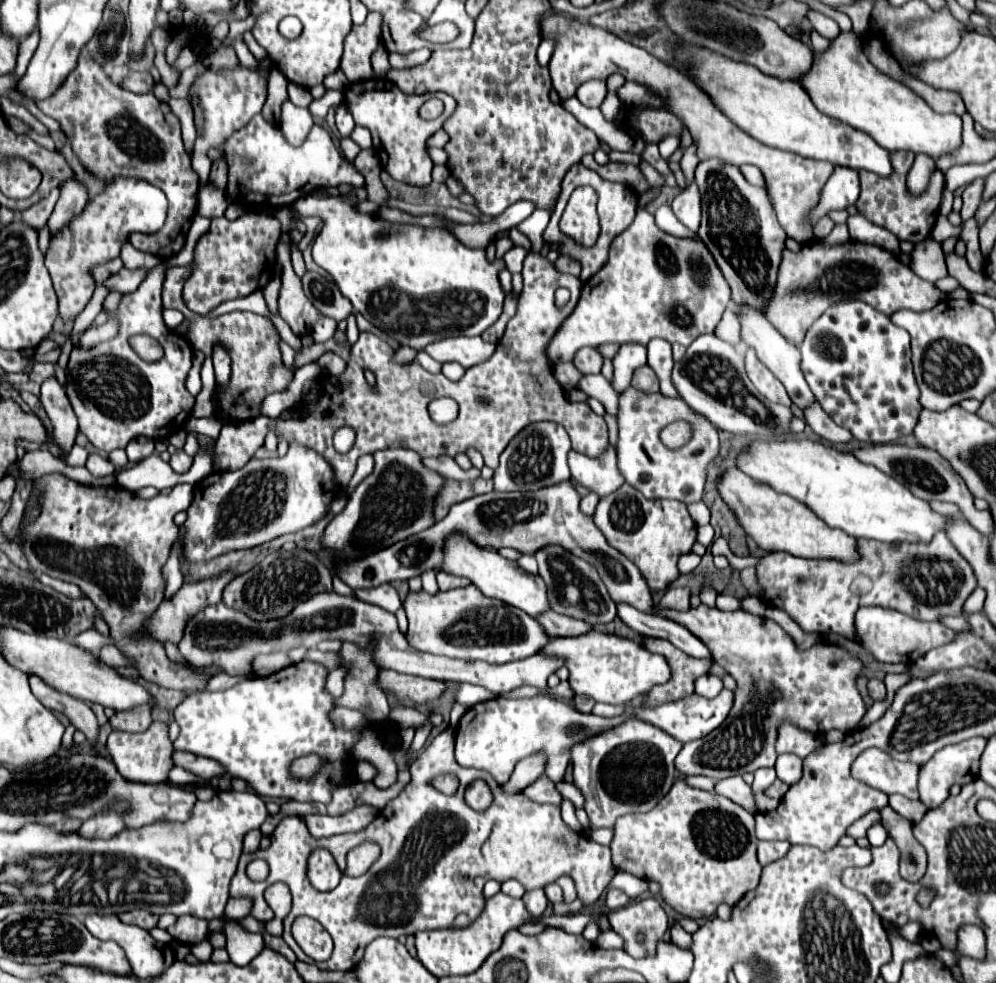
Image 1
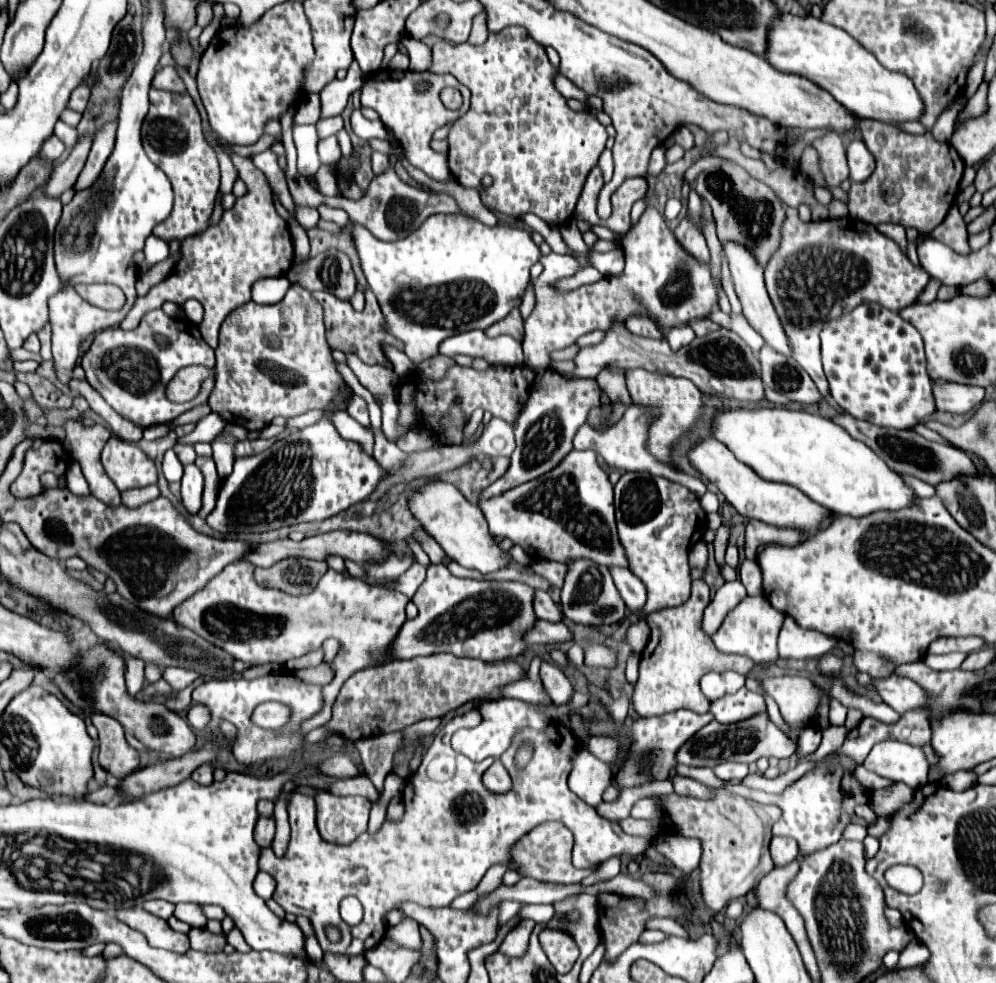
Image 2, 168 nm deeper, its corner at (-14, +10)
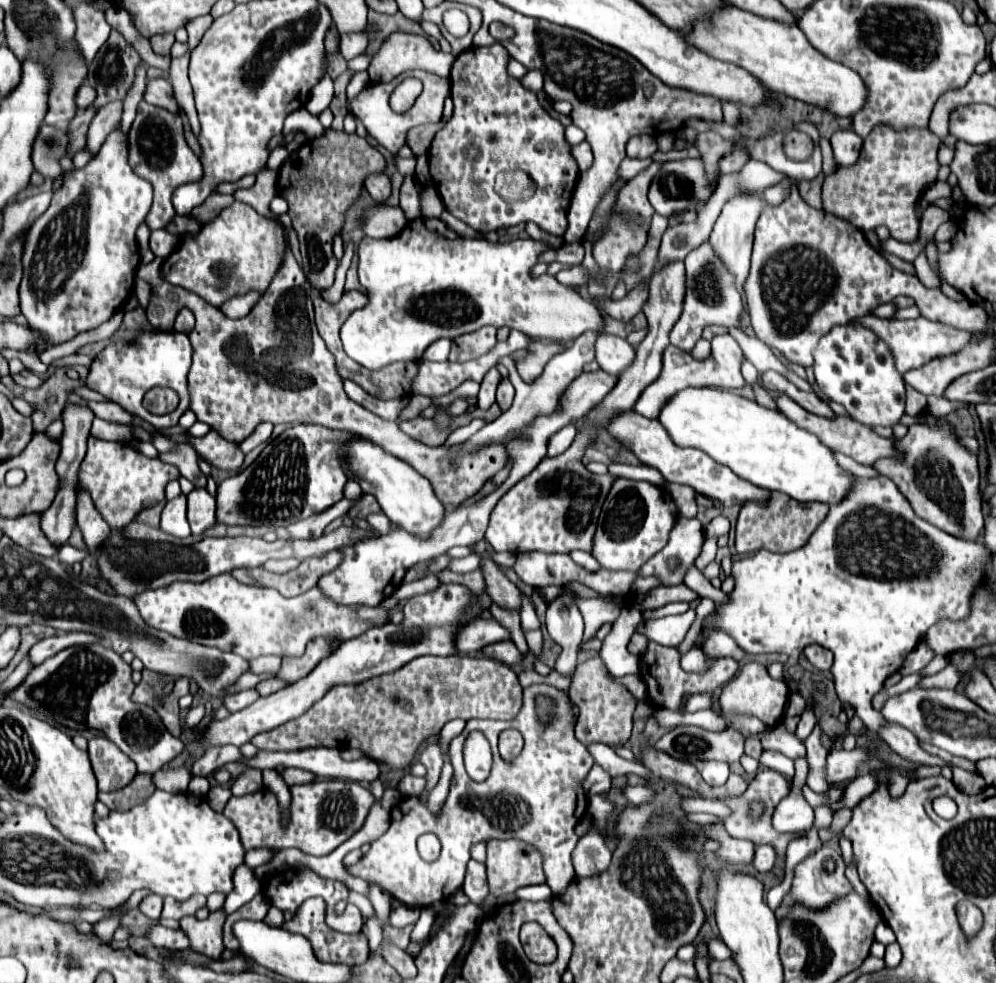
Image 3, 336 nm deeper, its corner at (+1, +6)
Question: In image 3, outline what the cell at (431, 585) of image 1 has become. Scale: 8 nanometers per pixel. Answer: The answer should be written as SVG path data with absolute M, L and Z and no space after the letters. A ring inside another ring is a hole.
M371 513L371 515L367 517L367 523L369 523L373 529L377 529L381 535L393 533L393 527L391 527L389 517L385 517L383 513Z

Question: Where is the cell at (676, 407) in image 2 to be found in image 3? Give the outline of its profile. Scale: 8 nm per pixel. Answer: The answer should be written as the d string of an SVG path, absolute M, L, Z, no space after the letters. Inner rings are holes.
M601 333L597 337L595 349L597 349L597 363L601 365L601 369L605 369L605 373L613 373L613 377L619 377L621 371L633 365L635 349L621 337Z

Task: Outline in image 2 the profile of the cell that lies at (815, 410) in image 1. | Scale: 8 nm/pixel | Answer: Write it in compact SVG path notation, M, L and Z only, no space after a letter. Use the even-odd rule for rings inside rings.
M782 203L782 209L786 211L786 219L782 223L782 239L780 239L778 251L770 257L766 265L766 273L764 273L766 289L776 307L784 333L788 337L792 359L796 359L804 367L804 371L812 377L820 393L826 397L828 381L820 361L820 331L824 329L824 325L840 317L840 313L852 311L860 303L878 303L878 305L884 305L886 309L900 311L916 301L916 297L922 293L922 289L930 281L930 275L924 269L914 267L910 259L900 251L900 247L894 241L890 241L886 235L882 235L870 223L864 223L852 217L802 221L798 217L798 209L788 207L784 203Z

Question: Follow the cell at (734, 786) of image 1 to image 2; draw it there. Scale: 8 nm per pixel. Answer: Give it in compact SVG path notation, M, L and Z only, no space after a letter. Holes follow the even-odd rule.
M722 763L714 767L714 773L718 779L742 779L748 775L748 765L742 763Z

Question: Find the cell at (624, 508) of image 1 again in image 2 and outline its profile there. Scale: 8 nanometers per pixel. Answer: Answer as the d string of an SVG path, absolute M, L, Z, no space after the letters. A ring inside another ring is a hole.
M622 473L614 487L618 537L626 551L630 571L640 577L648 589L648 599L638 611L646 617L652 611L676 607L690 597L688 551L702 541L706 531L706 513L698 497L686 487L650 473Z

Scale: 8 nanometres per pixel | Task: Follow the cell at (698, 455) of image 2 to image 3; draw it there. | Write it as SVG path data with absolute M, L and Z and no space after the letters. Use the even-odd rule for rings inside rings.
M627 411L627 413L617 415L615 421L611 421L609 433L613 433L617 439L621 439L625 443L625 447L641 463L647 463L647 465L659 469L661 475L669 483L689 485L697 493L711 497L711 499L717 499L723 507L733 507L735 503L747 503L747 501L757 501L759 505L765 505L767 497L771 495L771 491L749 485L749 481L743 481L731 469L725 469L721 463L713 461L707 453L701 453L699 449L693 449L693 447L677 447L675 441L669 437L669 433L665 433L665 427L657 419L649 421L637 413Z

